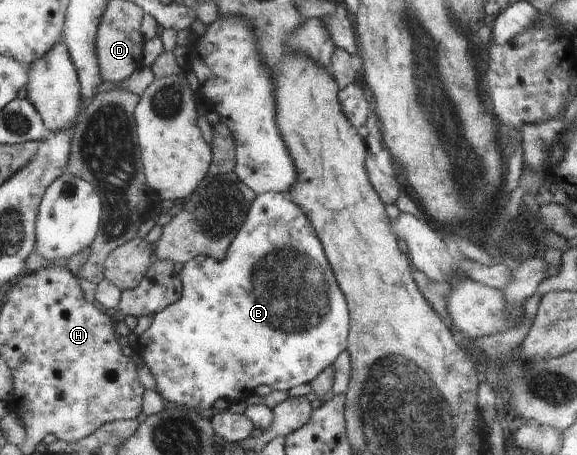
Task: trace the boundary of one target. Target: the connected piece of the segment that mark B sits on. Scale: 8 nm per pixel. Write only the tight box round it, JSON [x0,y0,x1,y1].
[133,192,349,409]

